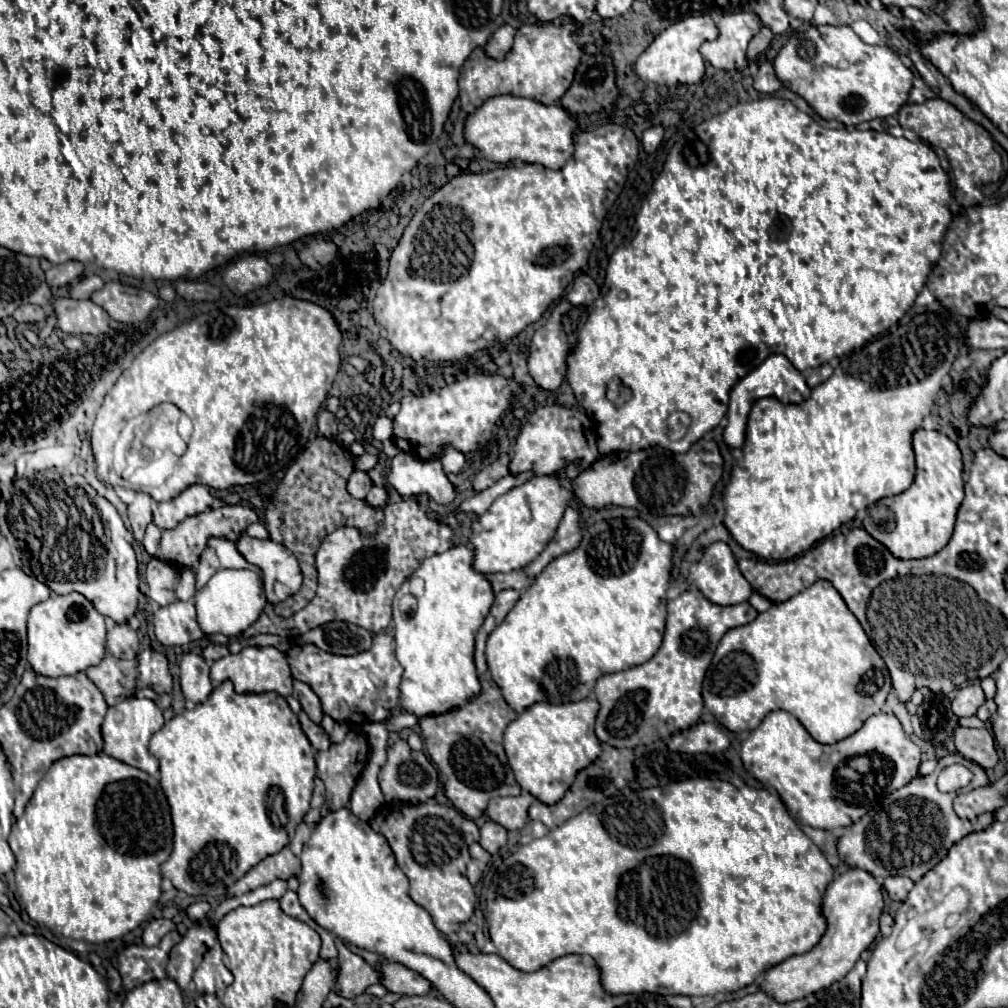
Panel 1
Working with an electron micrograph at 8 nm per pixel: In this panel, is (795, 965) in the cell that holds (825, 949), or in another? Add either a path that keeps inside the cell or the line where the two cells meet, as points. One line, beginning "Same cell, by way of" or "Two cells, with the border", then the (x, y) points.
Same cell, by way of (810, 960)

